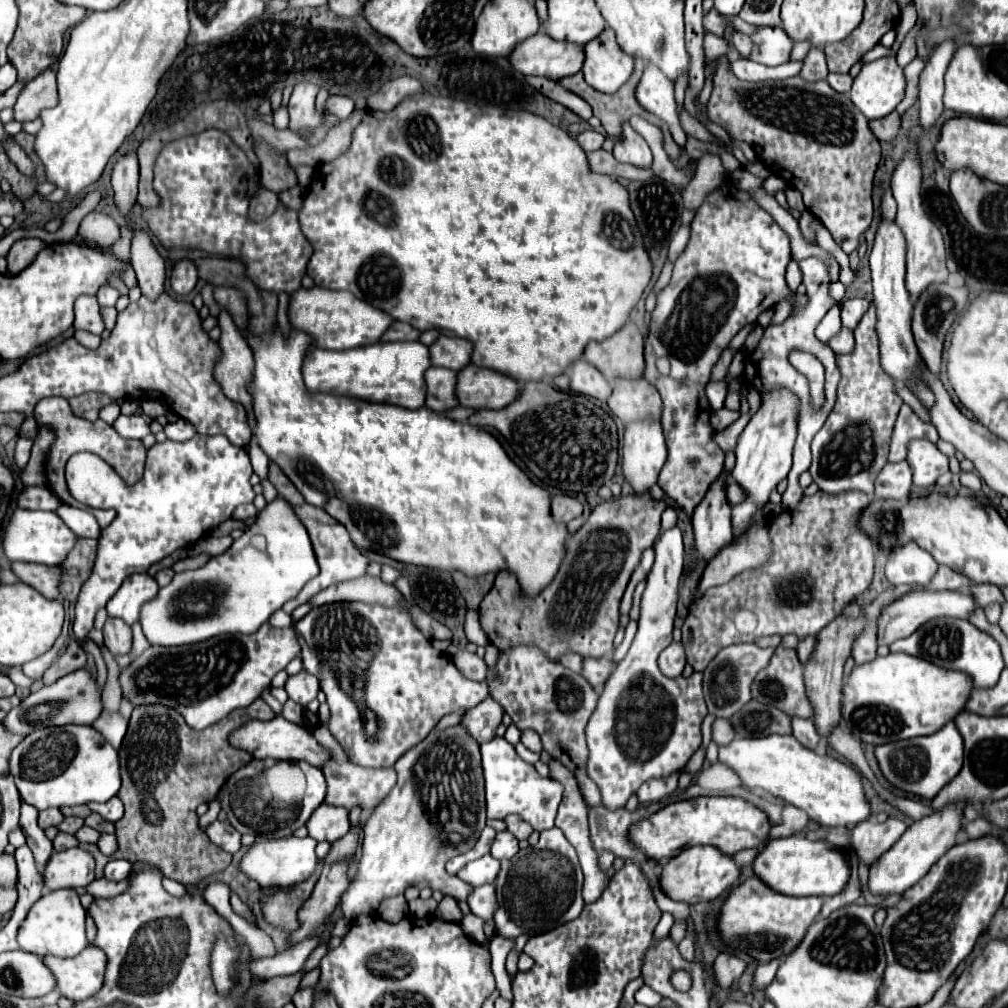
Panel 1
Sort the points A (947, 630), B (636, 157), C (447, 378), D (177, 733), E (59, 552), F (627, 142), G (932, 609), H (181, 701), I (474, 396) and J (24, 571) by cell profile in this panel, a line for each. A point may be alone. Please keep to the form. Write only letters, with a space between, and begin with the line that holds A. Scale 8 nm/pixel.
A
B F
C
D
E
G
H
I
J

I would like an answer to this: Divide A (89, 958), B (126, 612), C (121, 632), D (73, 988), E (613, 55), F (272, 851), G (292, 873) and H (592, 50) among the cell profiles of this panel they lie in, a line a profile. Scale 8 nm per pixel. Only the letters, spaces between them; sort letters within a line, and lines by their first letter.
A D
B
C
E H
F G

